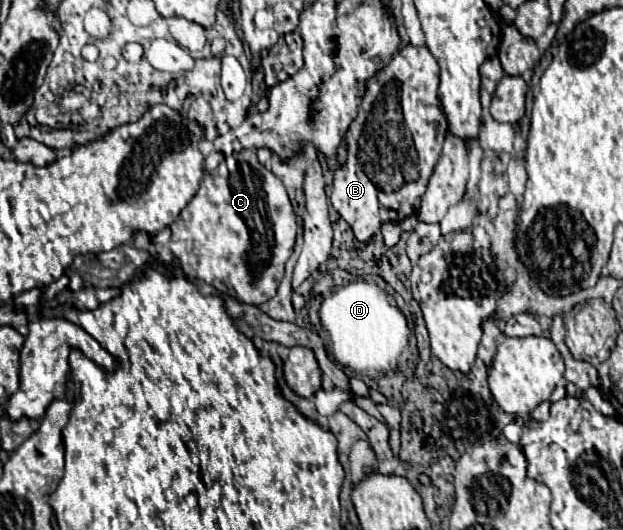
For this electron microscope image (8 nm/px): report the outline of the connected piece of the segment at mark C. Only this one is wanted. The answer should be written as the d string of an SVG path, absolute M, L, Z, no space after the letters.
M245 151L239 155L235 169L233 165L229 165L229 161L225 161L217 169L203 175L201 187L193 201L183 209L183 213L179 213L171 230L170 226L166 227L159 235L151 238L148 251L152 257L157 257L157 260L168 267L179 259L181 269L189 277L197 279L199 275L201 281L213 285L217 291L233 297L239 303L261 305L277 293L277 287L283 279L285 261L293 253L295 231L295 213L289 203L287 191L283 189L283 183L257 161L255 151Z

